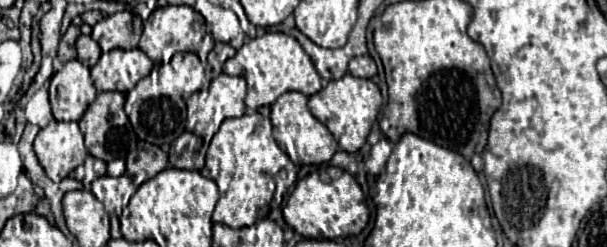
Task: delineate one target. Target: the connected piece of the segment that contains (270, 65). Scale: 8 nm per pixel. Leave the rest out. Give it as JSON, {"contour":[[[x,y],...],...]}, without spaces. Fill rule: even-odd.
{"contour":[[[268,32],[260,38],[254,38],[248,44],[244,44],[236,52],[234,58],[226,60],[224,72],[228,76],[244,76],[248,87],[245,98],[247,112],[254,112],[262,106],[270,106],[278,96],[282,96],[284,92],[290,92],[290,90],[312,96],[322,88],[320,76],[314,68],[314,62],[310,60],[310,56],[306,56],[306,52],[302,52],[302,46],[298,44],[296,38],[280,34],[280,32]]]}

